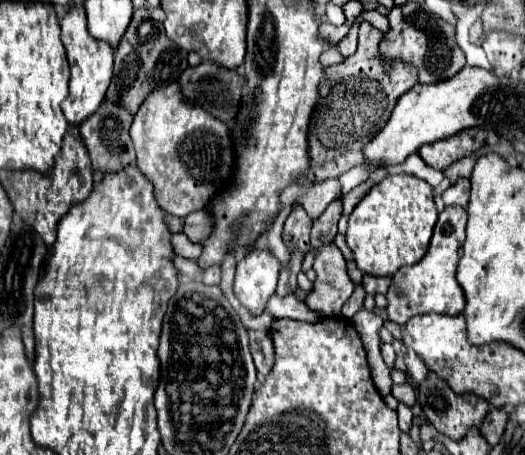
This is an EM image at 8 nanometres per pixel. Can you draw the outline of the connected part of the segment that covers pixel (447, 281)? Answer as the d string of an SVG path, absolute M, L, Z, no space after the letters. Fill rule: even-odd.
M446 206L438 222L434 226L434 236L430 240L430 248L426 256L414 266L402 266L392 276L392 286L386 294L388 298L388 318L396 324L406 324L412 316L418 314L460 314L466 306L464 292L456 280L456 268L460 262L460 250L464 242L464 228L466 228L468 215L462 206Z

